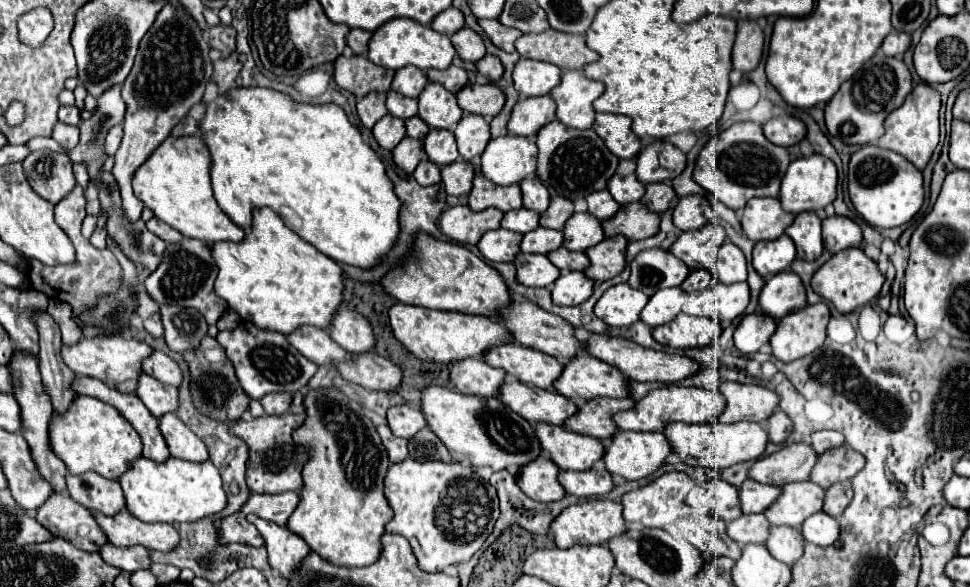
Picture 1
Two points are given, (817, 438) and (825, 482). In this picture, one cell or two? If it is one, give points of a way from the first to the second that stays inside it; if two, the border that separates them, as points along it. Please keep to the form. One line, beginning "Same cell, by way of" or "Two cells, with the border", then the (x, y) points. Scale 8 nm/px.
Two cells, with the border (819, 455), (822, 455), (824, 452), (828, 452), (828, 450), (836, 449), (847, 445)

